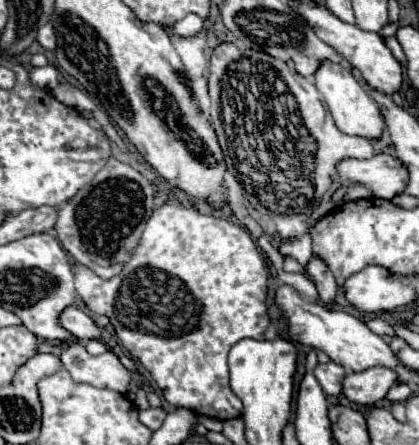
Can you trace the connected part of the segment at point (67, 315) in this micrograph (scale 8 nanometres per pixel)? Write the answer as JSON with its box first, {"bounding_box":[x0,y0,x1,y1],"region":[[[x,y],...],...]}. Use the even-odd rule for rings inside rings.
{"bounding_box":[60,306,100,340],"region":[[[68,306],[66,310],[62,310],[60,326],[66,328],[76,340],[100,338],[100,330],[94,326],[94,320],[86,312],[82,312],[80,308],[74,308],[74,306]]]}

